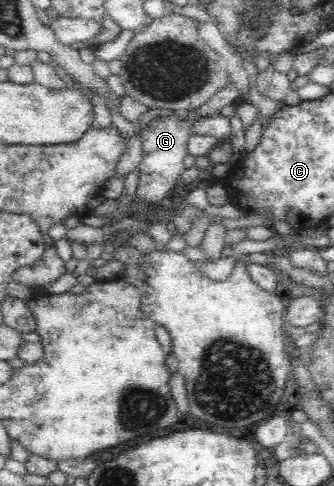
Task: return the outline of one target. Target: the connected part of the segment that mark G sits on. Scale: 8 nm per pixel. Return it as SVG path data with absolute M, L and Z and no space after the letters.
M228 77L225 87L213 93L209 101L199 105L197 109L187 109L183 115L175 111L172 115L159 115L154 117L142 133L143 159L141 160L138 171L139 181L136 190L136 200L144 202L146 205L154 203L160 204L170 200L169 192L176 187L185 169L183 158L188 154L187 140L195 133L192 133L192 125L205 116L221 114L221 109L225 105L237 104L240 102L239 90L236 83Z

